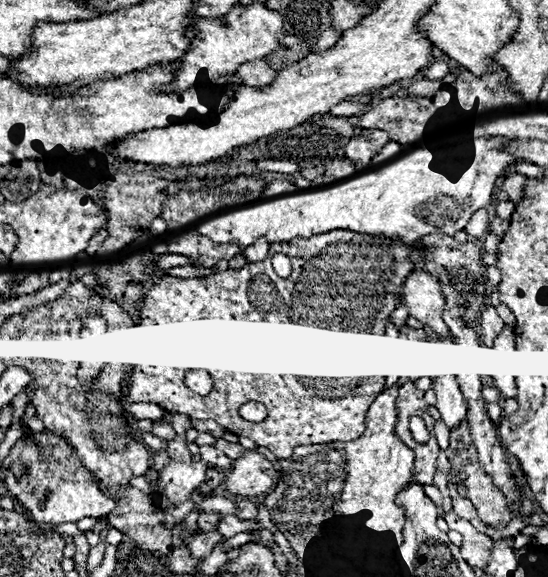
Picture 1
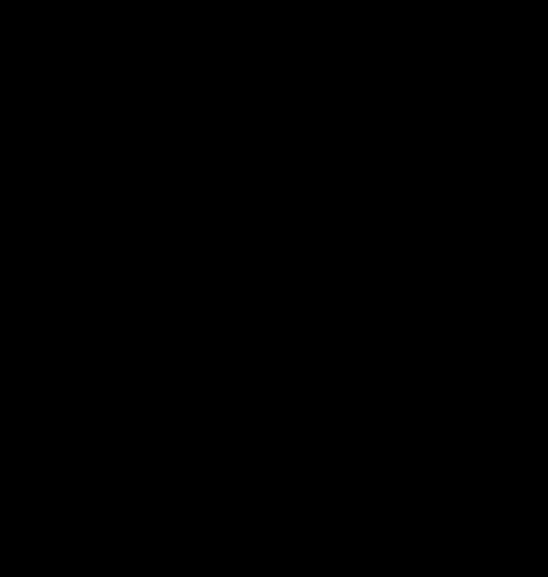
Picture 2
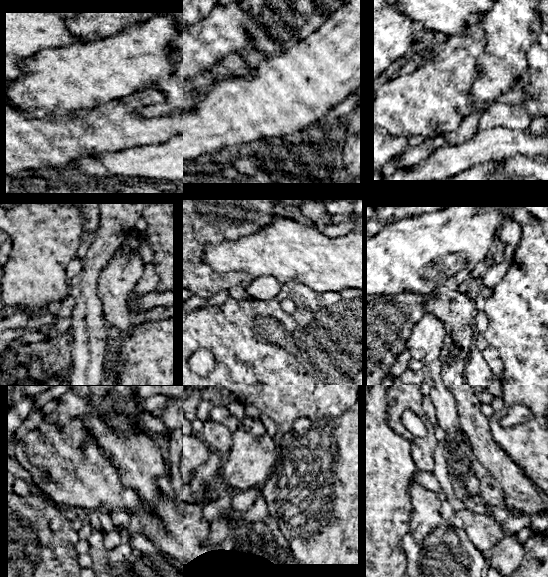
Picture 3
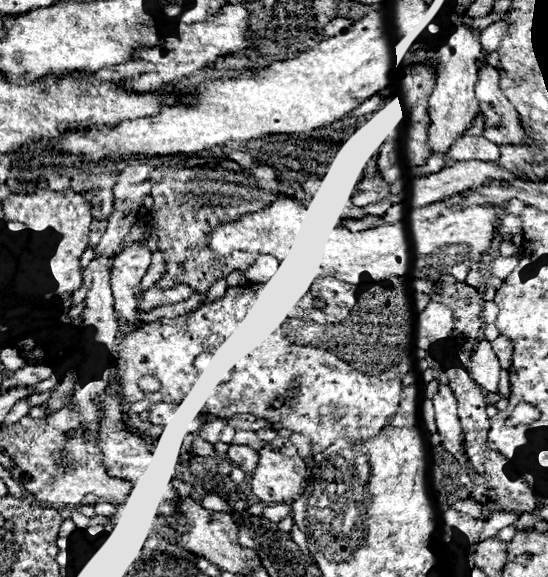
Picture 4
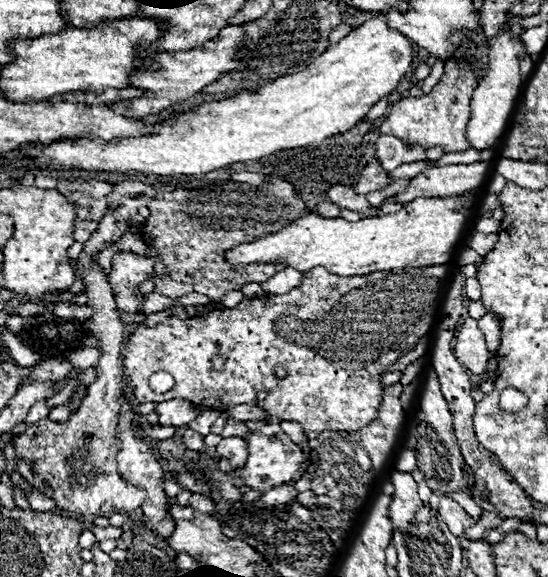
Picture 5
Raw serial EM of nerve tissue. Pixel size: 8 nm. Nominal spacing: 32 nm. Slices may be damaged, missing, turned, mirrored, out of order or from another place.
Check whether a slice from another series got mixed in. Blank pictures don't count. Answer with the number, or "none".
none

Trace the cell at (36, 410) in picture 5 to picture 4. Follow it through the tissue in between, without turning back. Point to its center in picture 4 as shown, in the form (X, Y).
(19, 411)

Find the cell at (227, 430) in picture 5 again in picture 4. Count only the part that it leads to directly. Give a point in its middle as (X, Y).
(244, 438)

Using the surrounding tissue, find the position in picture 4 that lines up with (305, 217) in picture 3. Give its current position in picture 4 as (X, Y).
(305, 193)

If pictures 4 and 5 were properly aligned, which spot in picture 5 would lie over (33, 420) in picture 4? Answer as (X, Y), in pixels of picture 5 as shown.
(51, 424)

